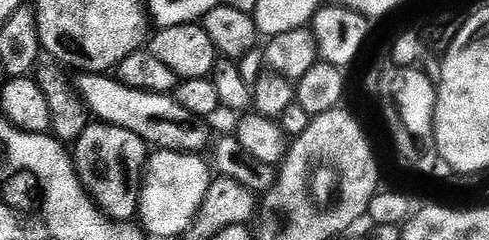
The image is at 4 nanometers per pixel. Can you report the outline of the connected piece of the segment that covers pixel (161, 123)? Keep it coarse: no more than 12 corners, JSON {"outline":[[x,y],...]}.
{"outline":[[84,75],[91,116],[156,151],[203,154],[212,129],[166,93]]}

